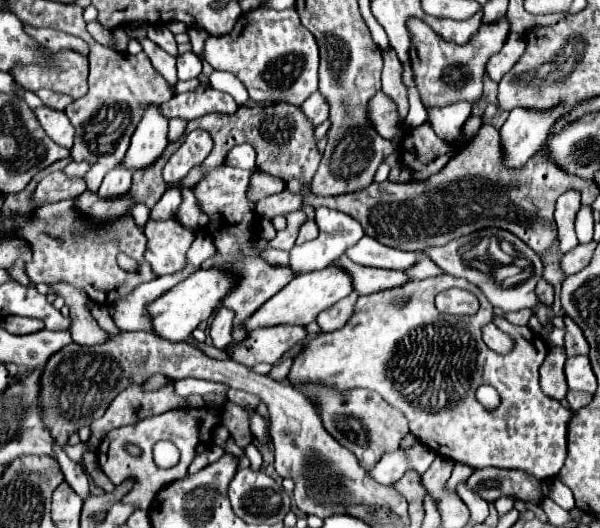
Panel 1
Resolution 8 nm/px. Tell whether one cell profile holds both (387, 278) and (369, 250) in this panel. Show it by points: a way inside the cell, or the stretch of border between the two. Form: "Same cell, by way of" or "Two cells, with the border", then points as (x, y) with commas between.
Two cells, with the border (344, 255), (348, 256), (353, 262), (356, 262), (361, 266), (404, 271)

